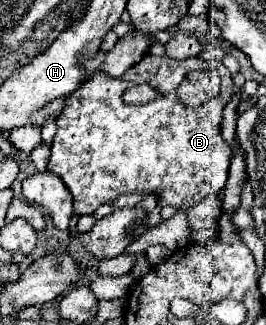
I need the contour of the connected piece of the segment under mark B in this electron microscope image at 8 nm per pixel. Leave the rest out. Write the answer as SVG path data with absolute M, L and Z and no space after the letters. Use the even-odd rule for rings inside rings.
M147 54L141 62L135 64L123 78L111 78L107 72L95 72L87 78L75 92L71 92L65 100L63 114L57 118L57 134L51 144L51 158L47 164L49 172L55 172L75 200L75 214L93 214L101 204L113 202L125 192L149 192L155 194L163 206L177 206L177 208L191 208L207 196L219 196L229 174L231 164L231 150L229 144L221 136L221 120L223 108L233 94L233 82L229 70L223 66L219 68L221 78L221 92L211 98L207 104L199 108L189 108L177 102L177 88L179 84L195 70L211 68L207 60L195 56L185 60L175 60L169 56L153 56ZM151 82L157 86L163 96L143 104L143 106L127 106L121 100L121 94L127 86Z

